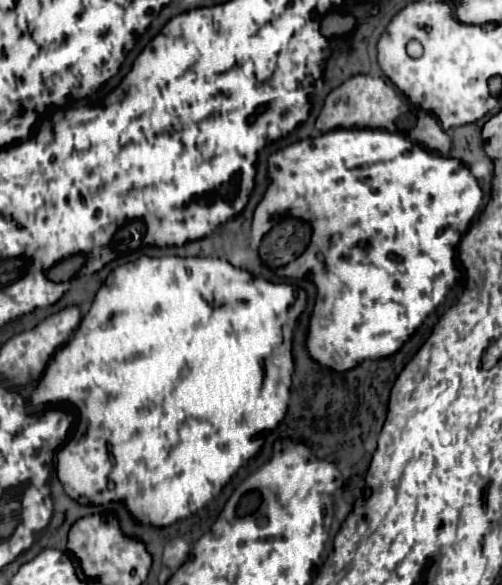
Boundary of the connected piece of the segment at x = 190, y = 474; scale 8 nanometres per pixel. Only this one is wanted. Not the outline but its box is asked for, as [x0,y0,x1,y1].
[30,256,300,526]

